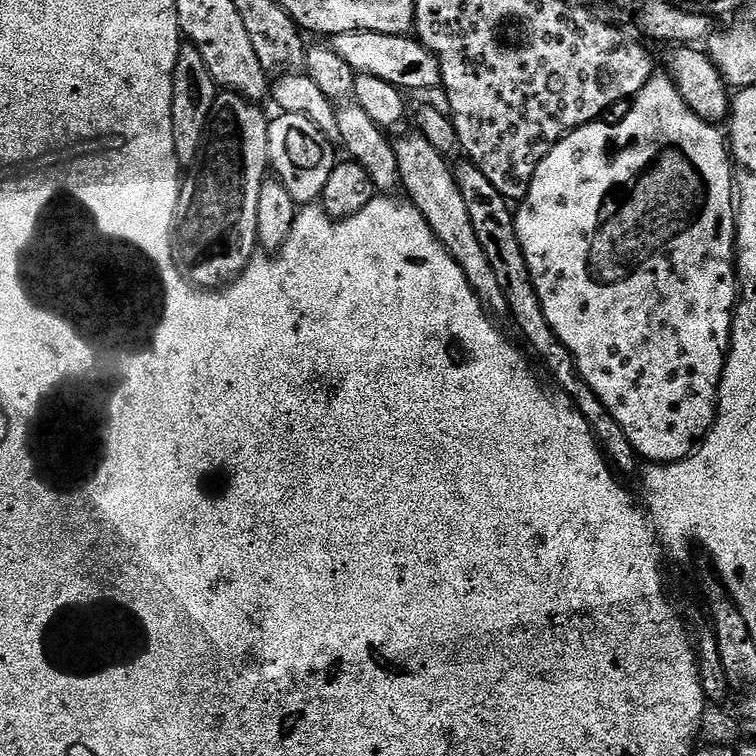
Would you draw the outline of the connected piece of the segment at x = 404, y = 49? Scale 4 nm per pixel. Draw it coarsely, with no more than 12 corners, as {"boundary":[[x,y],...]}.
{"boundary":[[354,30],[330,46],[363,76],[409,93],[441,87],[439,59],[411,35]]}

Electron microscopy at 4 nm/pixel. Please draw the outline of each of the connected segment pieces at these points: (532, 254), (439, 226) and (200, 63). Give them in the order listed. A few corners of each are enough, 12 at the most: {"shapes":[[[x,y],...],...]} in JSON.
{"shapes":[[[653,75],[516,213],[550,330],[641,461],[716,422],[726,136]],[[420,131],[394,140],[407,199],[489,313],[507,313],[453,165]],[[193,44],[172,79],[172,151],[199,157],[217,91]]]}

